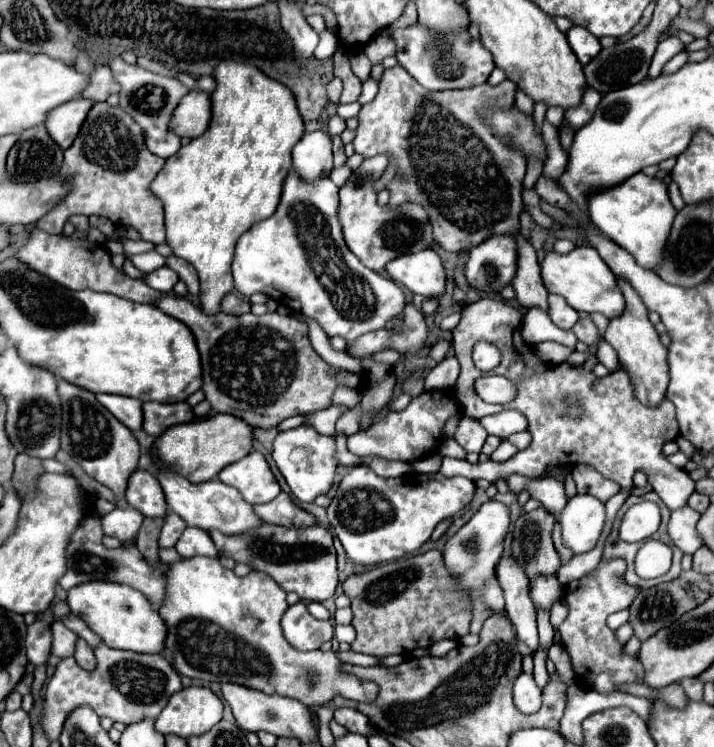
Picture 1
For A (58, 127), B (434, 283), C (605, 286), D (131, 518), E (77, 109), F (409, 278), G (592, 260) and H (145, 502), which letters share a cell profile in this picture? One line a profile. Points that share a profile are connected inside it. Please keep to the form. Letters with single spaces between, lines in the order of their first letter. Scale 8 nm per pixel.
A E
B F
C G
D
H

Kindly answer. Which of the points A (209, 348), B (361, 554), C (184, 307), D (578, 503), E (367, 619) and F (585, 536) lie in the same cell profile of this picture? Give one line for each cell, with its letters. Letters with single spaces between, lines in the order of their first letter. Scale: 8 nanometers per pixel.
A C
B
D F
E

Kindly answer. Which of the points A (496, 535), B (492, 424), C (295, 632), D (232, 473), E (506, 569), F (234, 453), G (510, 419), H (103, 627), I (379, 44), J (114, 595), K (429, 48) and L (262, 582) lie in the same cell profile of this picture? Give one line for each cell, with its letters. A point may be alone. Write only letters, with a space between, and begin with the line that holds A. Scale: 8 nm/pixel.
A
B G
C
D
E
F
H J
I
K
L

